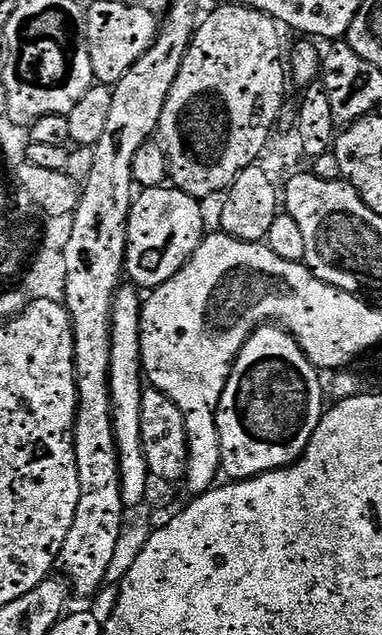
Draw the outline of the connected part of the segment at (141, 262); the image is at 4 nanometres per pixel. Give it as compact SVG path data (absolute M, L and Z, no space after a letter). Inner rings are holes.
M171 185L145 187L133 198L128 217L124 270L137 288L160 287L187 265L206 234L204 211L200 207L203 207L201 200Z

